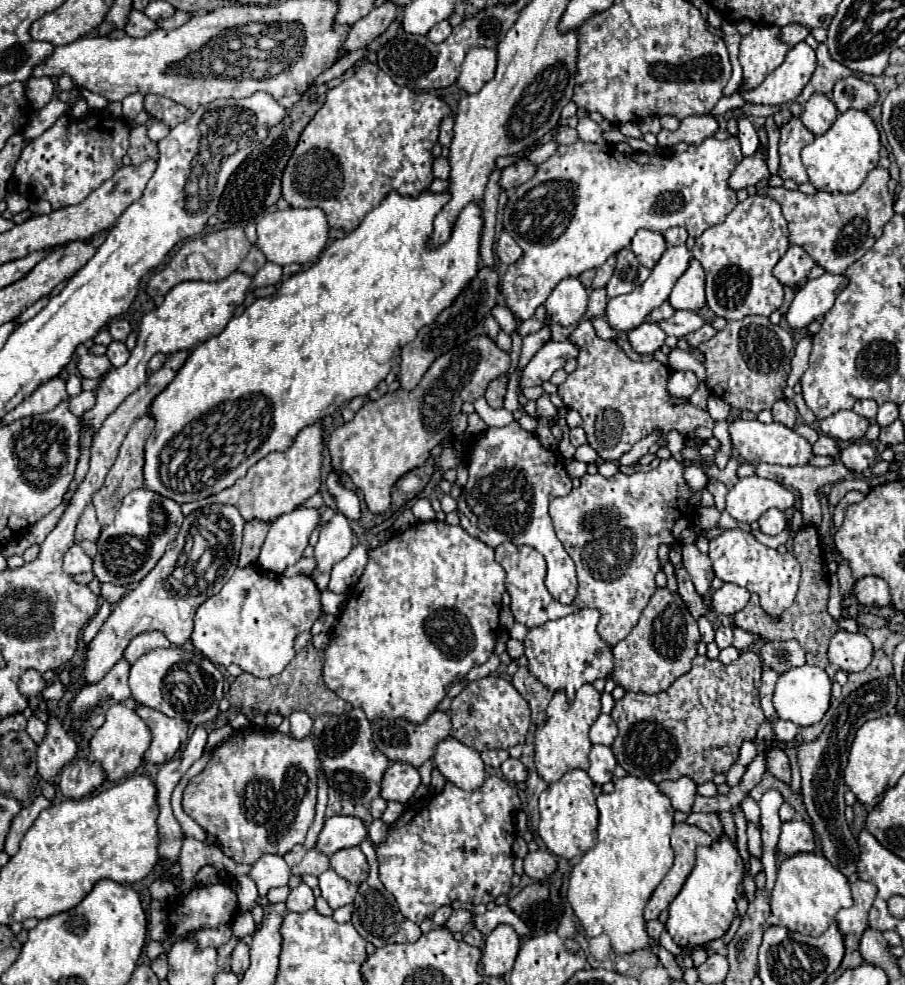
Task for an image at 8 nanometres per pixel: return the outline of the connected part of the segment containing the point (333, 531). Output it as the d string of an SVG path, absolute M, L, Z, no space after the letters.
M337 512L327 524L323 524L319 532L319 542L315 546L315 560L317 568L313 570L311 578L315 580L319 590L325 590L329 584L331 568L339 560L343 560L353 548L353 532L349 520Z

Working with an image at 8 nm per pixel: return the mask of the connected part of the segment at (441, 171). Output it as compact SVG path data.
M437 156L435 162L433 162L433 174L435 178L449 178L449 172L451 172L451 166L449 166L449 160L445 156Z

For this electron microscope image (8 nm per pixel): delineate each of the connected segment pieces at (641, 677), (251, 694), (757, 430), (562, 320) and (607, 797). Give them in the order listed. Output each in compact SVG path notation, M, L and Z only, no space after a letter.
M657 588L643 610L639 624L625 640L613 646L615 672L611 672L611 678L627 692L659 694L667 690L679 676L689 672L699 640L701 634L697 620L689 614L681 596L669 588Z
M303 632L297 636L295 652L297 654L295 654L293 664L289 664L289 668L277 678L257 680L247 672L243 672L239 678L235 678L235 682L231 684L231 692L227 694L229 704L235 708L241 708L245 712L249 712L249 710L261 710L261 712L275 710L285 718L297 710L307 712L313 720L321 714L331 714L333 712L333 692L325 686L325 682L321 678L325 652L317 650L311 644L311 632Z
M735 420L729 424L729 434L733 442L733 450L737 450L739 456L743 456L747 462L767 462L767 464L779 464L779 466L807 466L809 460L815 456L813 446L793 432L791 428L771 422L761 424L759 420Z
M569 276L561 280L551 296L545 302L547 314L551 316L553 322L559 322L561 326L571 326L581 320L581 316L587 310L587 296L589 292L581 284L579 278Z
M627 774L617 778L611 794L599 794L599 842L583 854L569 876L567 900L575 910L587 936L605 932L617 954L641 950L651 944L645 932L643 908L673 866L673 850L669 836L673 830L671 800L649 778Z

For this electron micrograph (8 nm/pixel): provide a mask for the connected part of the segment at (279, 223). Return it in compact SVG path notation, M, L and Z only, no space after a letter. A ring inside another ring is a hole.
M285 208L285 210L275 210L265 214L257 222L257 246L265 252L269 262L275 262L279 266L285 264L307 264L317 260L319 252L327 244L327 216L321 208Z

